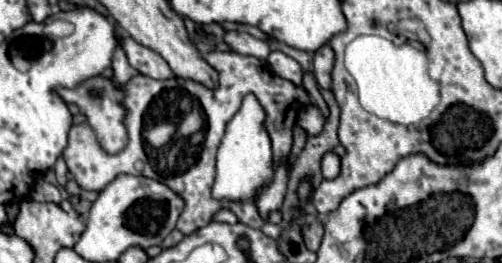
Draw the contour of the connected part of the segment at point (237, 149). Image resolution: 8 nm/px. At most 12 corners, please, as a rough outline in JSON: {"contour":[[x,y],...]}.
{"contour":[[248,94],[216,156],[212,198],[256,200],[274,180],[266,114]]}

